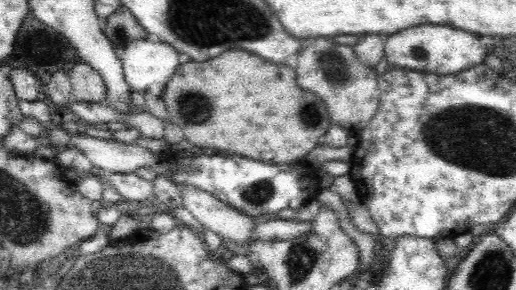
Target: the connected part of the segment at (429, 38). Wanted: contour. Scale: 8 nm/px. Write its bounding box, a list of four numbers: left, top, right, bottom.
[384,24,485,75]

